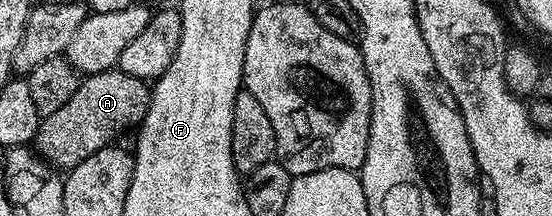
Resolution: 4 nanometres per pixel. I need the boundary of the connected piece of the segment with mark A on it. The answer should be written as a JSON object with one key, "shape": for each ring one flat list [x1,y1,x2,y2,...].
{"shape":[[119,69,84,76,78,82,75,97,56,113,44,116,37,126,36,154,58,172,72,171,79,161,91,157,91,153,110,146,116,135,140,127,149,108,150,94,151,87,146,80,127,77]]}

